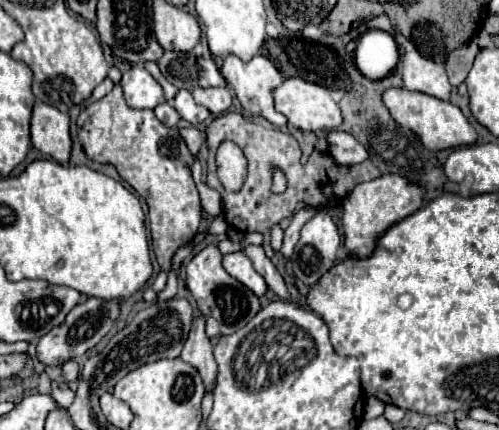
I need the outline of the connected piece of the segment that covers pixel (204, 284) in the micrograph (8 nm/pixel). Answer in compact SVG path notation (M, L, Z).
M209 244L205 246L197 256L193 256L193 260L187 264L185 268L185 284L189 288L189 292L193 294L199 310L203 312L203 316L213 316L219 322L221 334L233 334L239 328L243 328L261 308L259 298L245 288L241 282L237 282L233 276L229 276L223 266L221 266L221 258L223 254L219 252L217 246Z

